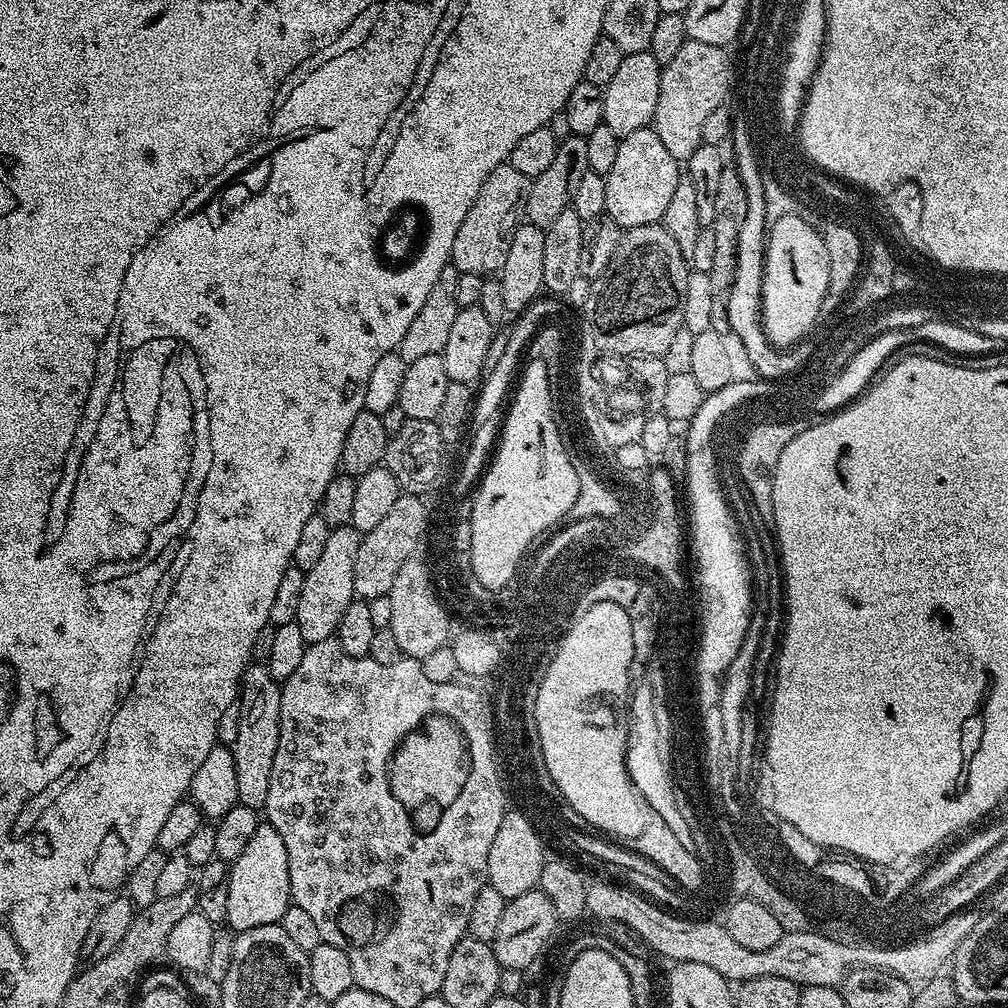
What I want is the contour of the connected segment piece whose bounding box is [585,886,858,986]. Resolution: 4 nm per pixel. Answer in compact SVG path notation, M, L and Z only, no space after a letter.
M608 886L608 894L604 896L587 894L585 909L589 915L613 918L617 923L627 920L634 928L643 931L653 953L658 952L676 964L699 962L704 966L710 966L729 982L773 976L774 978L790 978L790 982L801 986L836 986L857 963L858 952L855 947L832 941L818 933L796 933L794 936L789 934L788 937L774 942L770 950L746 950L746 946L741 946L739 942L734 942L734 938L724 935L724 929L713 921L706 926L700 926L700 924L671 926L666 914L660 914L658 910L648 906L650 898L640 894L634 891L620 896L615 893L614 886L610 894L610 886Z

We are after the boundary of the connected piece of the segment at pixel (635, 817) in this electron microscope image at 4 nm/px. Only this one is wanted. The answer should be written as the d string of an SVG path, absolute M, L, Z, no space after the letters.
M598 602L598 606L590 606L590 610L578 618L574 630L570 630L568 644L564 644L560 648L560 657L551 664L550 669L546 670L546 678L542 678L542 686L538 690L538 702L536 703L538 738L542 742L542 754L546 758L546 770L550 770L550 778L554 778L558 790L562 790L566 802L570 806L574 806L574 810L583 818L585 825L593 824L594 827L601 828L601 833L609 832L608 836L617 841L620 841L623 836L636 836L636 832L648 832L648 828L644 828L644 824L652 824L652 820L648 820L648 816L654 815L654 806L650 806L650 802L646 802L646 798L642 798L638 786L634 786L631 772L628 771L629 672L634 665L633 643L632 635L630 635L630 614L626 614L626 610L622 610L622 606L618 606L614 602Z

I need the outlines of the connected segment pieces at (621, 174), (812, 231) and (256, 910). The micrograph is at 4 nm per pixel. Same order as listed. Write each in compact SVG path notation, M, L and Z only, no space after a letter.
M649 126L634 130L621 139L613 165L603 177L604 212L620 230L655 224L663 217L668 196L681 176L681 165L672 157L670 150L662 146L662 138L658 138L655 128Z
M784 216L773 221L766 232L764 246L764 277L762 278L762 318L764 319L764 334L774 334L778 342L787 342L794 338L807 326L817 309L820 299L826 297L830 282L830 261L826 258L826 242L814 226L804 222L802 218Z
M262 822L254 830L246 850L230 864L230 899L226 906L227 927L239 934L254 930L254 926L279 924L290 903L290 870L286 858L286 846L274 826Z

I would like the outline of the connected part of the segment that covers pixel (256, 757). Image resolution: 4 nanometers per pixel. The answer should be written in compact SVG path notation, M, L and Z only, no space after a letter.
M264 662L249 663L248 667L244 669L244 677L240 679L238 738L230 747L234 754L234 771L238 778L238 798L240 803L257 810L263 809L266 802L266 794L270 794L270 770L274 770L274 754L278 750L278 734L280 733L281 687L281 681L272 677L267 663Z

